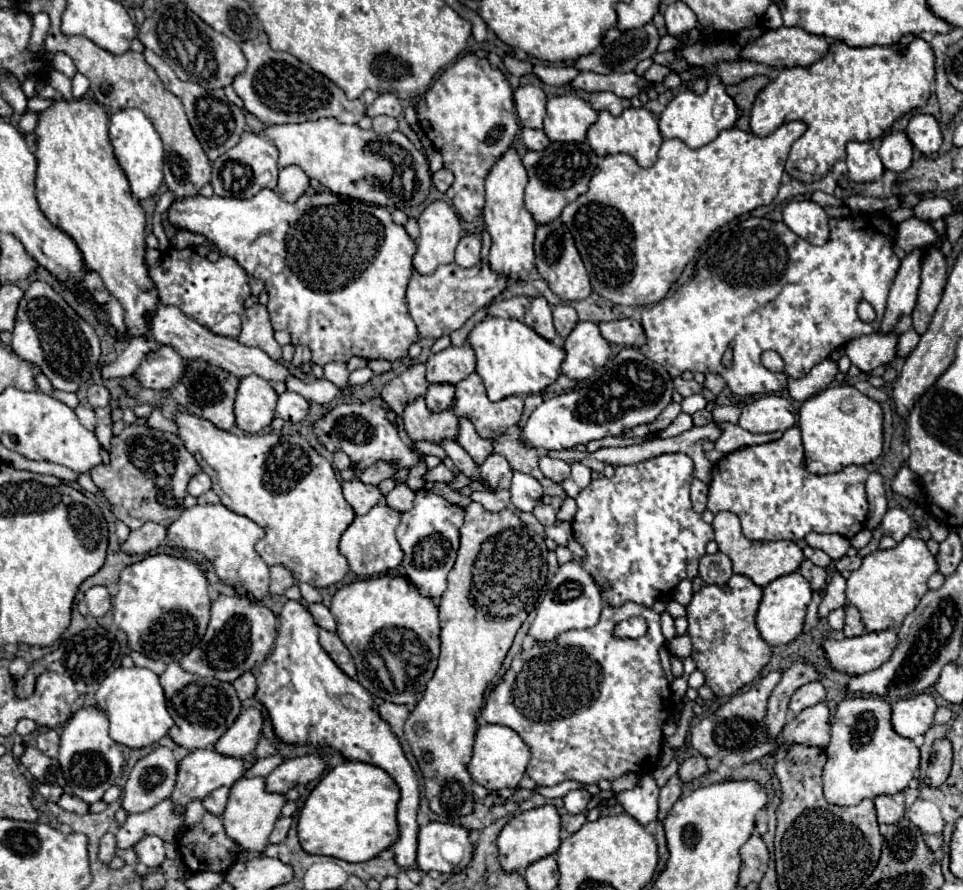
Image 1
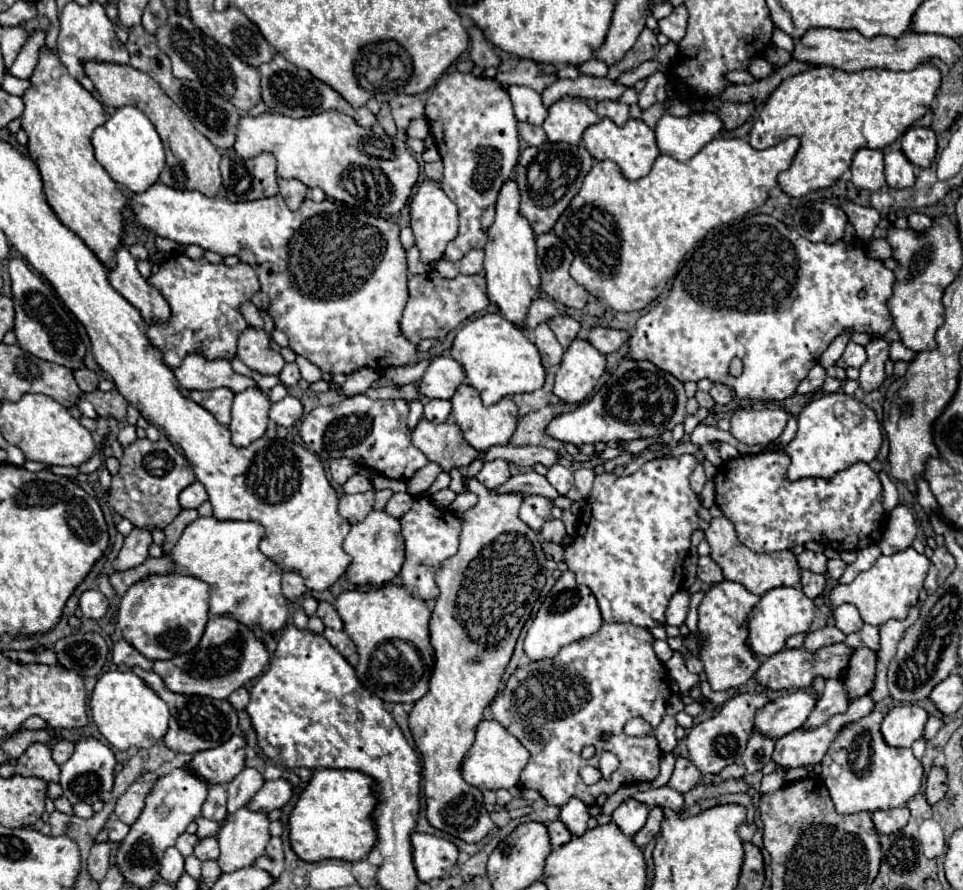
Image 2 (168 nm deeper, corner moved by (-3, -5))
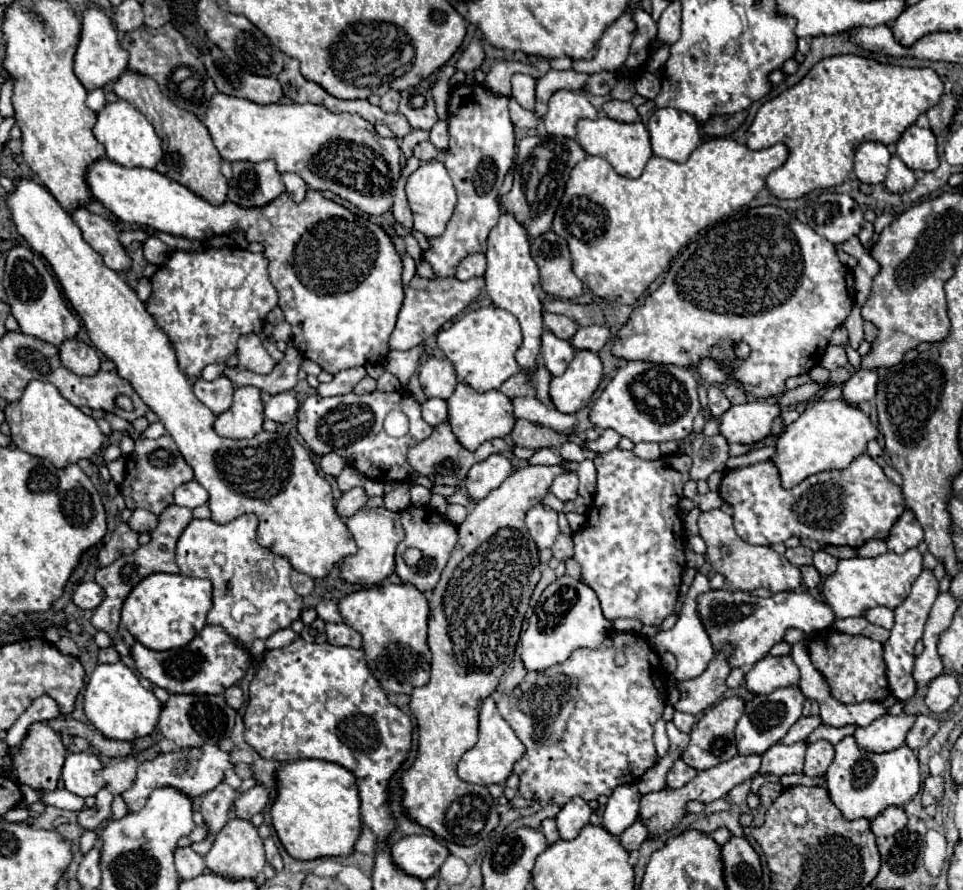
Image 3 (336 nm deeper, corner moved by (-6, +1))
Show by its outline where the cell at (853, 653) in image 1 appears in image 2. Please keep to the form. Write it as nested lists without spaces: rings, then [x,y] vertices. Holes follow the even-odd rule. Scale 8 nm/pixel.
[[[835,643],[817,649],[815,653],[807,651],[805,647],[799,649],[783,649],[767,659],[763,659],[759,671],[757,671],[757,681],[769,689],[801,689],[801,687],[811,687],[811,683],[817,677],[827,679],[839,679],[845,675],[849,667],[849,659],[853,655],[853,649],[847,647],[845,643]]]

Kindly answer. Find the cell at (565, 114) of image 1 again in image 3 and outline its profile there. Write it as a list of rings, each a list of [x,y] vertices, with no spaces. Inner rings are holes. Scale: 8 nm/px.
[[[556,91],[548,101],[548,113],[544,115],[544,127],[550,135],[576,137],[578,119],[596,119],[598,111],[578,91]]]

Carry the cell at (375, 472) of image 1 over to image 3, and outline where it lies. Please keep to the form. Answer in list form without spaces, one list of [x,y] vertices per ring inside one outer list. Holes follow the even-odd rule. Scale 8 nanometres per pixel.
[[[344,467],[342,473],[336,477],[338,489],[340,489],[342,493],[348,491],[348,489],[352,489],[352,487],[362,487],[364,481],[366,481],[366,477],[364,477],[358,469],[354,469],[354,467]]]

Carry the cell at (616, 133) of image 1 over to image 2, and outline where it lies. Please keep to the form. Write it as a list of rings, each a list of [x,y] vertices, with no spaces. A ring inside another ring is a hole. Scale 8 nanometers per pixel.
[[[603,119],[597,125],[591,125],[585,129],[585,149],[595,157],[595,159],[611,159],[615,161],[627,179],[639,179],[645,177],[651,171],[651,165],[659,157],[659,147],[655,141],[653,129],[641,121],[641,119],[629,119],[623,127],[617,127],[613,121]]]

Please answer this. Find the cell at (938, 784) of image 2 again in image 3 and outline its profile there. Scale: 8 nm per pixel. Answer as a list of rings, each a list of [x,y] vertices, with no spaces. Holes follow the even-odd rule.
[[[926,777],[924,779],[924,789],[922,789],[922,805],[936,805],[942,799],[942,789],[944,789],[944,779],[938,777]]]

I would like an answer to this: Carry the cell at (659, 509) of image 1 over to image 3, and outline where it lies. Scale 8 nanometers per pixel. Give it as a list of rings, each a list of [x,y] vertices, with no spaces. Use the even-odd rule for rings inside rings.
[[[614,447],[608,453],[596,453],[594,465],[598,471],[596,495],[586,525],[574,533],[574,559],[580,563],[586,583],[598,595],[606,619],[614,621],[626,617],[638,619],[644,625],[660,625],[674,611],[682,571],[686,567],[686,531],[678,517],[678,503],[682,499],[682,485],[690,479],[688,471],[692,459],[688,455],[668,455],[658,461],[644,461],[636,457],[634,451]]]

